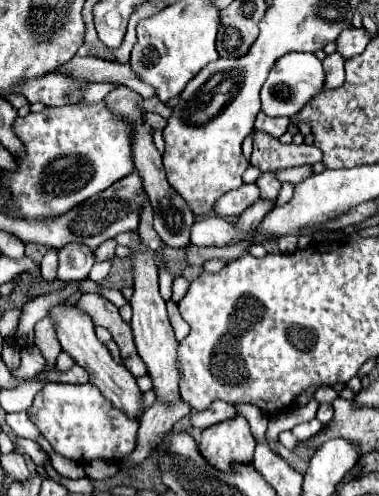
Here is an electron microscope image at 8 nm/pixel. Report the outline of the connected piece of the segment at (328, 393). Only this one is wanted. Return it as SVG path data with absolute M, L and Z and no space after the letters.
M324 386L324 388L318 388L316 390L316 396L314 398L316 398L318 404L324 404L324 402L330 404L334 398L338 398L338 392L334 392L334 388L330 388L330 386Z

